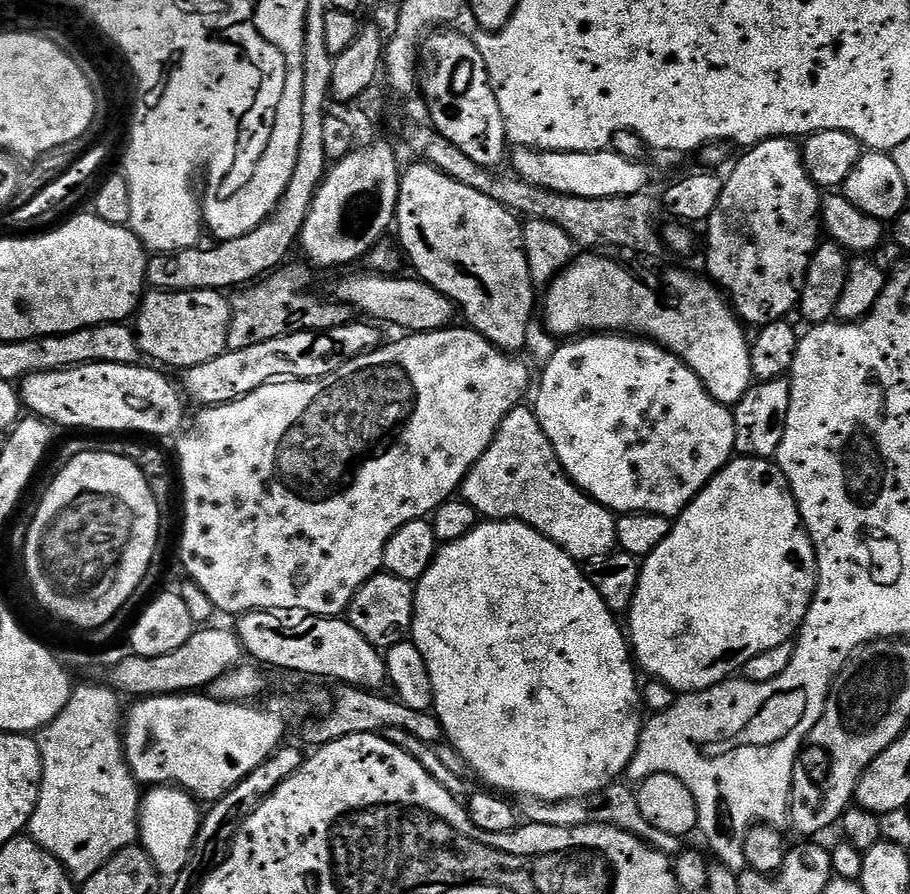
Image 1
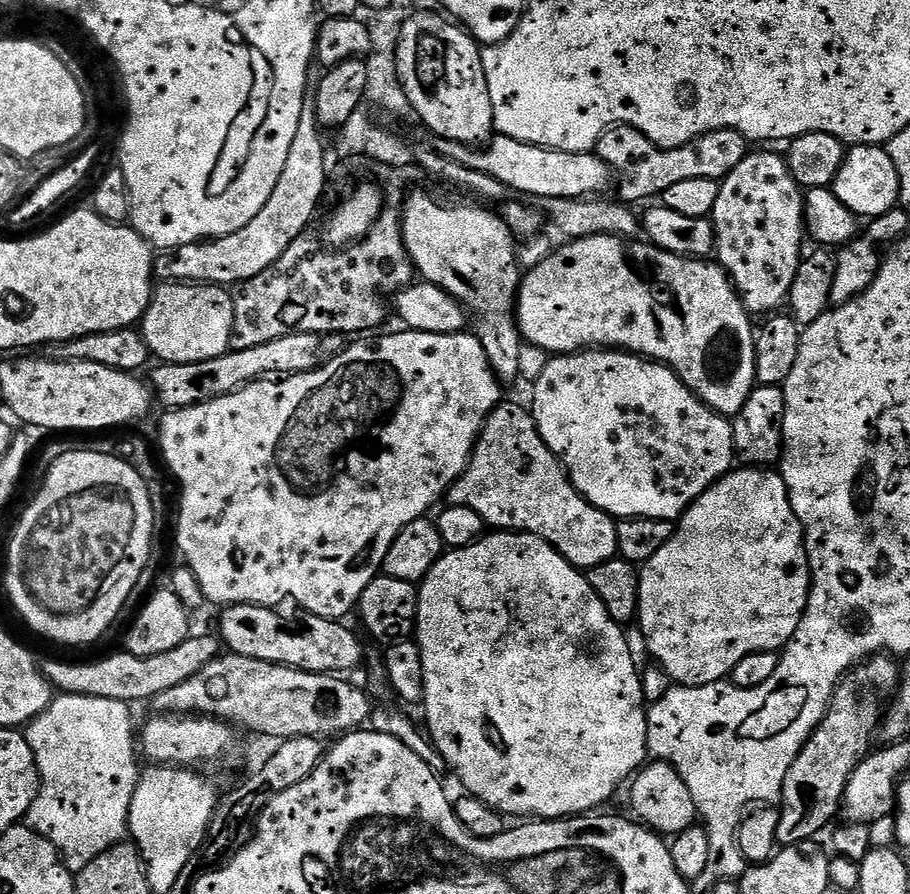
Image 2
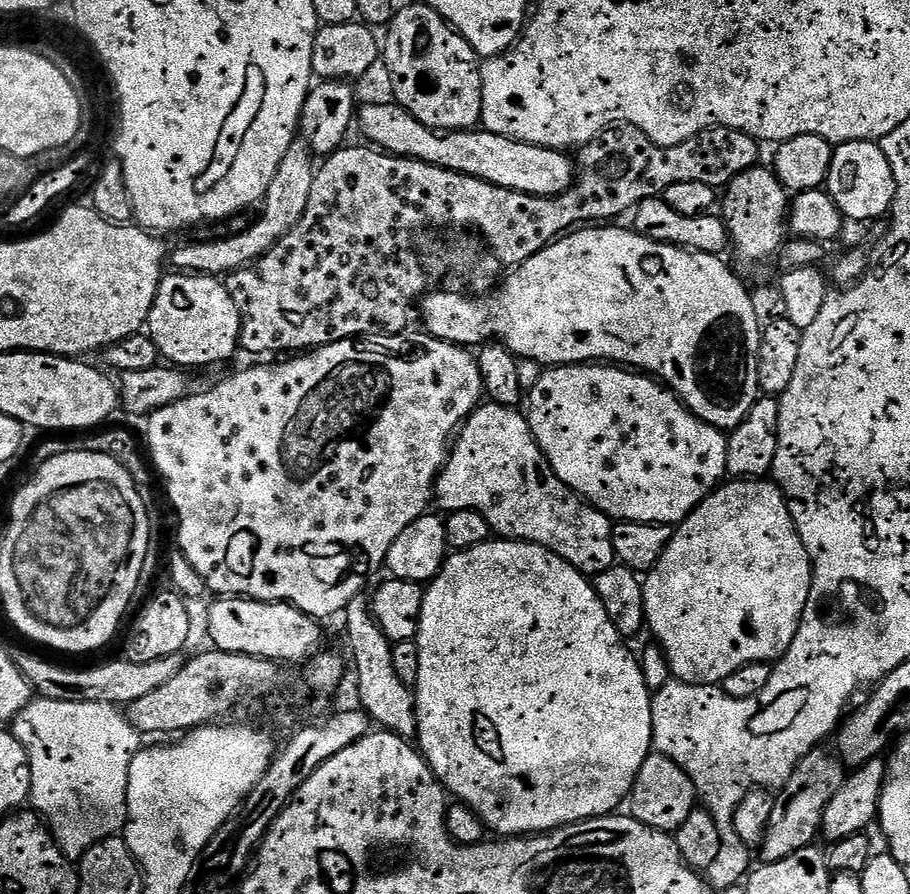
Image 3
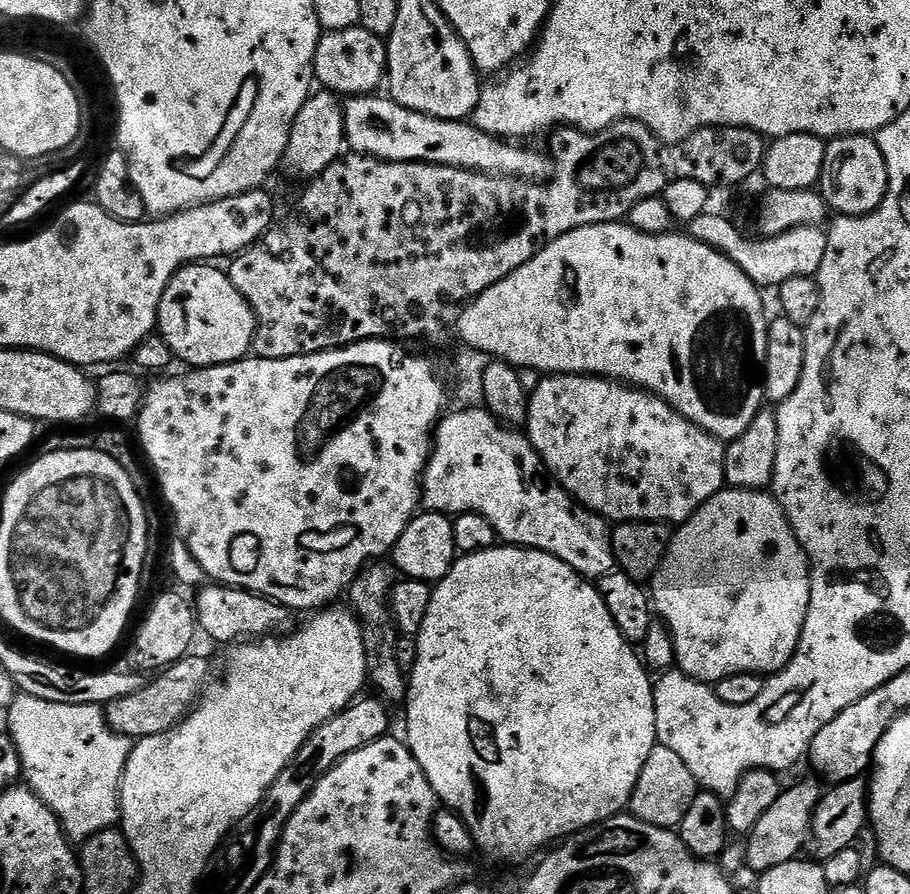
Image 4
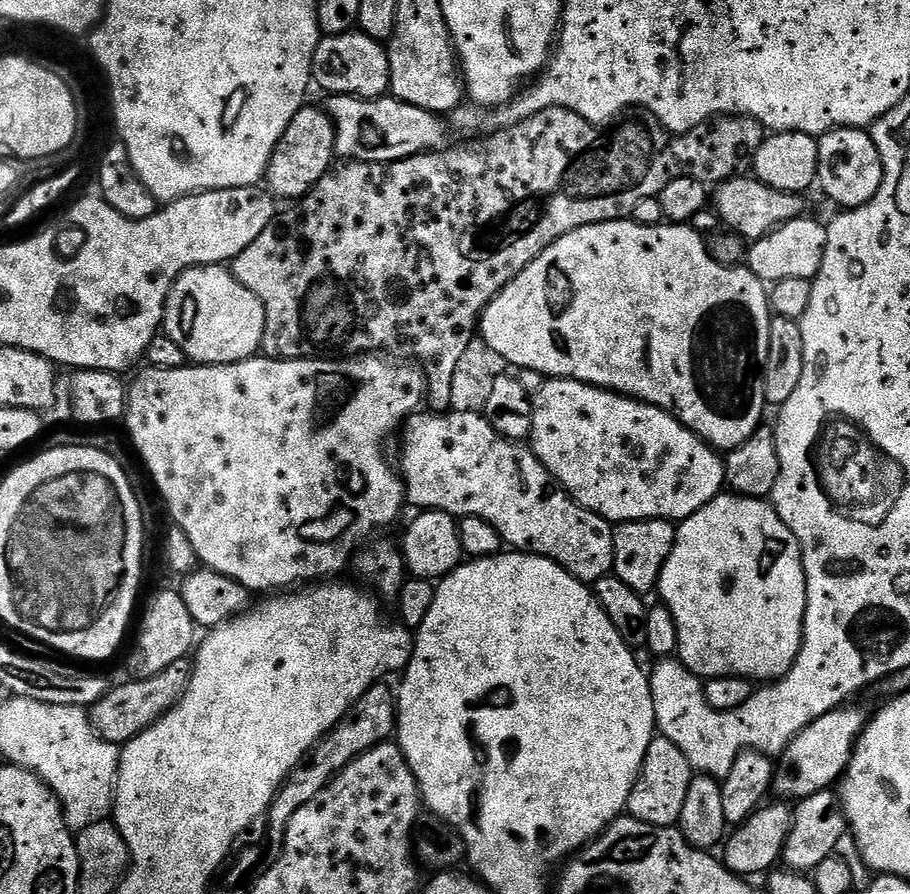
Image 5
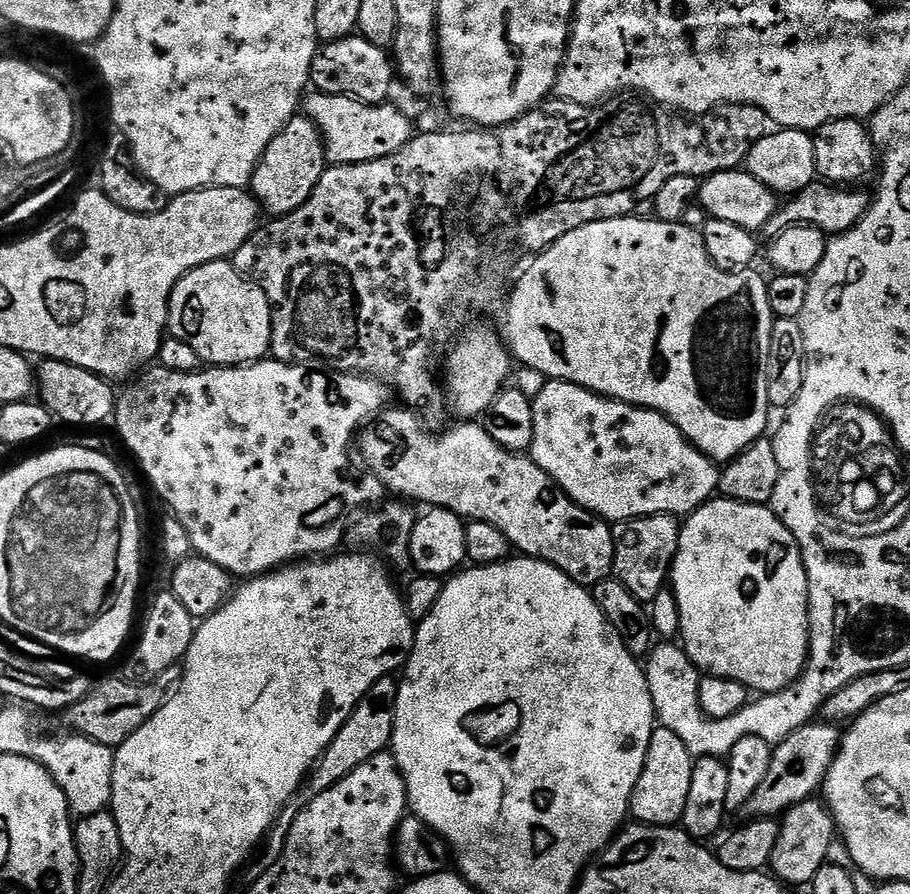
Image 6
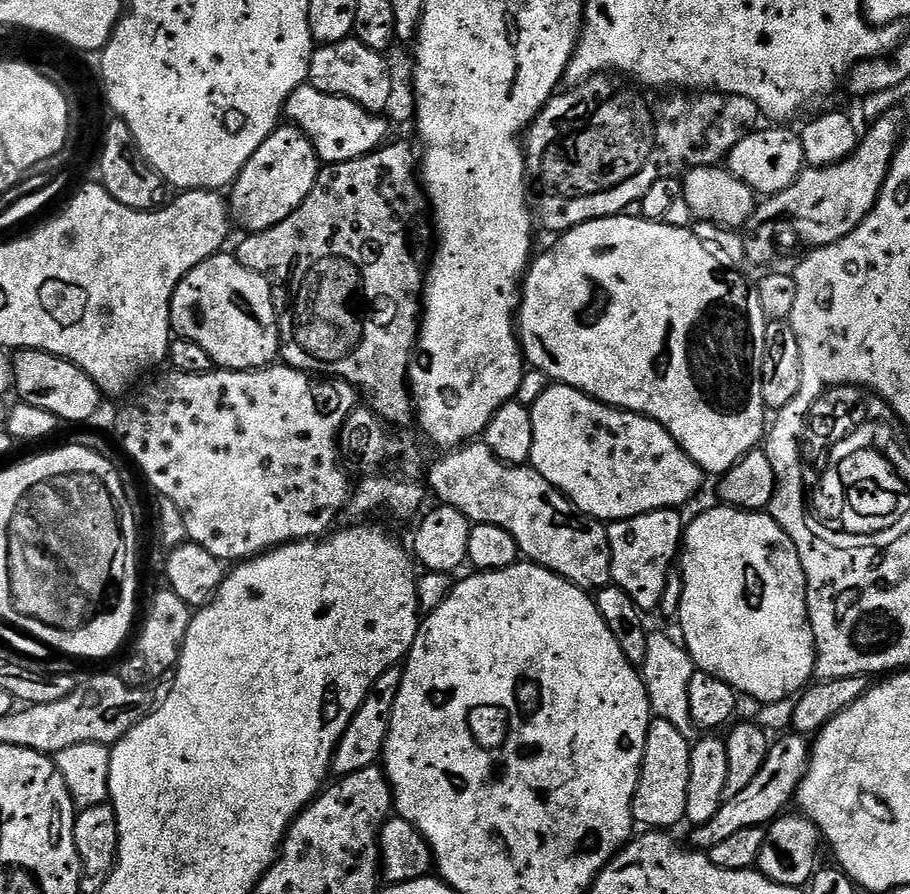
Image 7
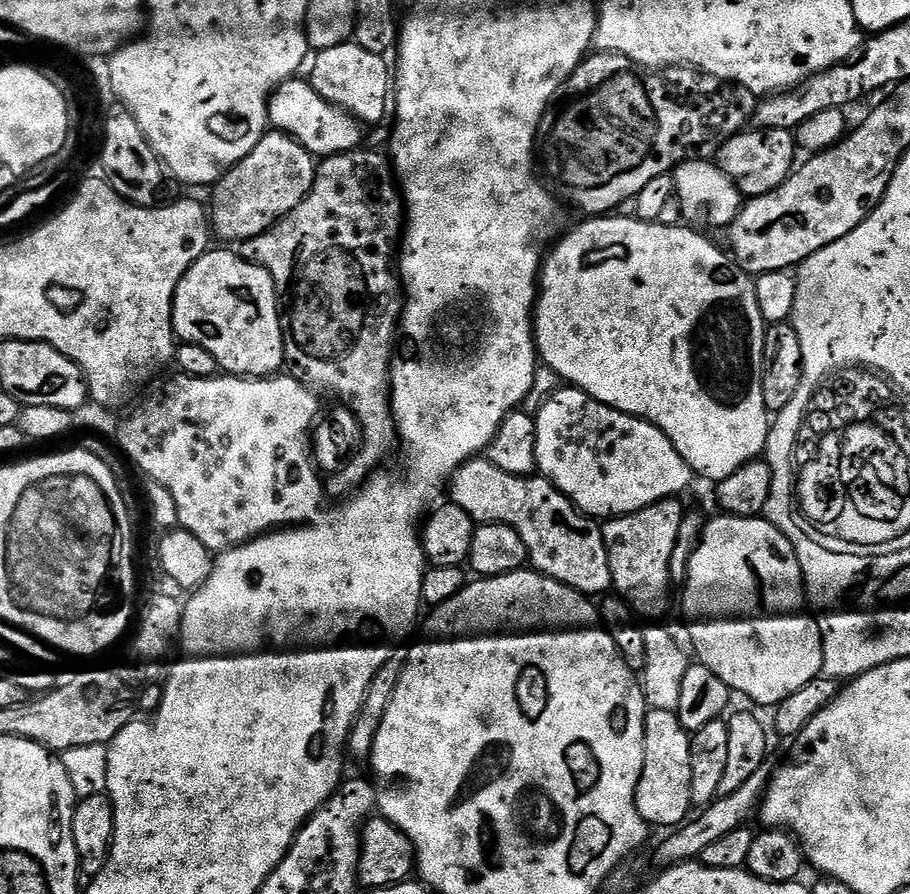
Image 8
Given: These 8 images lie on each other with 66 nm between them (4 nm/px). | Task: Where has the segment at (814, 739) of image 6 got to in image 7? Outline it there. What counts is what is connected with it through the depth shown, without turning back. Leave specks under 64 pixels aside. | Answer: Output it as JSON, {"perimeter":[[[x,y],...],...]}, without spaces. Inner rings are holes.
{"perimeter":[[[784,734],[781,740],[773,739],[768,749],[768,757],[762,766],[762,770],[758,770],[758,774],[754,774],[754,778],[750,782],[750,786],[746,786],[746,790],[738,790],[738,794],[734,794],[734,798],[724,800],[721,803],[718,814],[714,814],[714,818],[710,818],[710,822],[695,825],[692,831],[691,847],[696,850],[707,850],[718,846],[718,842],[723,842],[726,838],[730,838],[733,834],[738,834],[738,830],[750,830],[751,828],[764,828],[772,823],[777,816],[785,811],[784,808],[789,803],[793,803],[796,789],[799,788],[802,778],[808,773],[808,762],[810,759],[810,744],[805,737],[799,734]]]}

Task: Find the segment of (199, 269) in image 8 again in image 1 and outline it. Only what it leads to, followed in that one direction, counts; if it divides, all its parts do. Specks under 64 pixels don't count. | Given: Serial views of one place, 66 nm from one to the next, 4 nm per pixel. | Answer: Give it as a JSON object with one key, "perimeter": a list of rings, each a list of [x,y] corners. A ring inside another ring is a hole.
{"perimeter":[[[194,290],[193,292],[157,292],[149,291],[135,313],[134,331],[136,343],[145,357],[149,356],[157,365],[165,369],[183,370],[190,366],[198,366],[202,362],[210,362],[210,358],[218,358],[228,347],[228,327],[232,321],[232,305],[223,291]]]}

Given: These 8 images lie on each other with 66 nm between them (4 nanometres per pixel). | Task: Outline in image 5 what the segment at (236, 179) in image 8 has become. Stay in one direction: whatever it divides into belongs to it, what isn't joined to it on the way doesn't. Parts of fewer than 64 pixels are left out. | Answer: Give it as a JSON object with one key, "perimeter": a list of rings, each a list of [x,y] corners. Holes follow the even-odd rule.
{"perimeter":[[[305,106],[294,114],[290,126],[280,134],[280,145],[275,148],[266,166],[266,187],[273,196],[296,202],[308,195],[312,187],[333,167],[336,156],[336,128],[323,107]]]}

